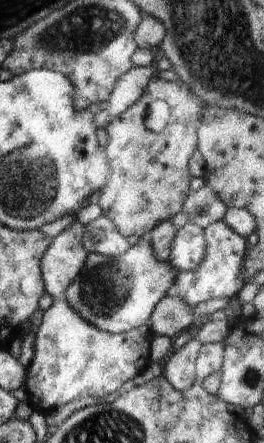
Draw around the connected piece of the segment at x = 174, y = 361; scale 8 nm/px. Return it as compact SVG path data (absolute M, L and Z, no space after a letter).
M192 338L180 350L173 353L164 365L164 376L177 391L188 390L196 383L195 360L201 344Z

